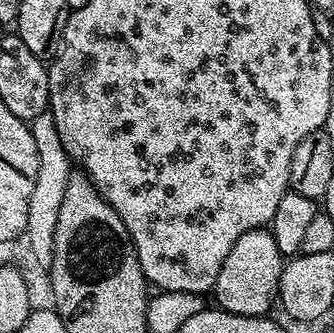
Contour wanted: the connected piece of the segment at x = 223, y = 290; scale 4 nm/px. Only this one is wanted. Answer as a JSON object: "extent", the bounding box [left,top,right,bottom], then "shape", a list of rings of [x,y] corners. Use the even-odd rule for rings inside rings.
{"extent":[213,228,285,317],"shape":[[[270,228],[245,231],[245,235],[233,243],[229,255],[225,255],[225,263],[221,263],[213,290],[214,304],[220,309],[246,317],[270,314],[271,304],[276,304],[279,295],[279,280],[284,264],[285,256],[274,242]]]}

